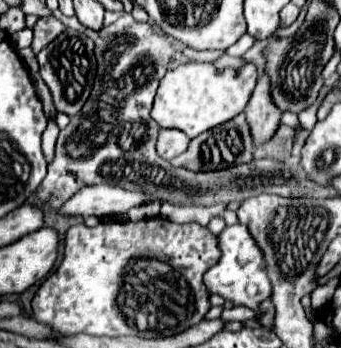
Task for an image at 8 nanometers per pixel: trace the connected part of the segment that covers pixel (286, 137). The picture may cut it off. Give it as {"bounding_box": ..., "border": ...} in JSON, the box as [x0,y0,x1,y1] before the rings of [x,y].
{"bounding_box":[254,124,294,162],"border":[[[280,124],[270,140],[254,148],[254,158],[272,158],[280,162],[286,160],[292,152],[292,138],[294,138],[294,128]]]}

